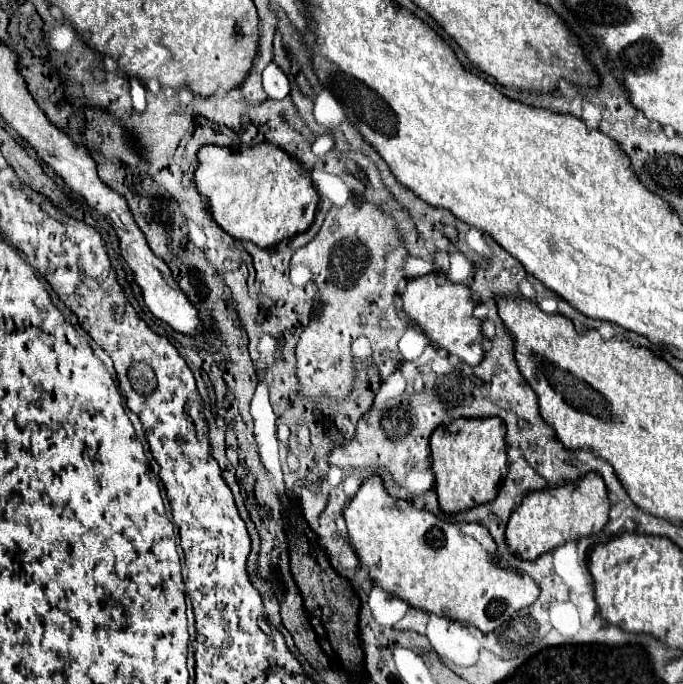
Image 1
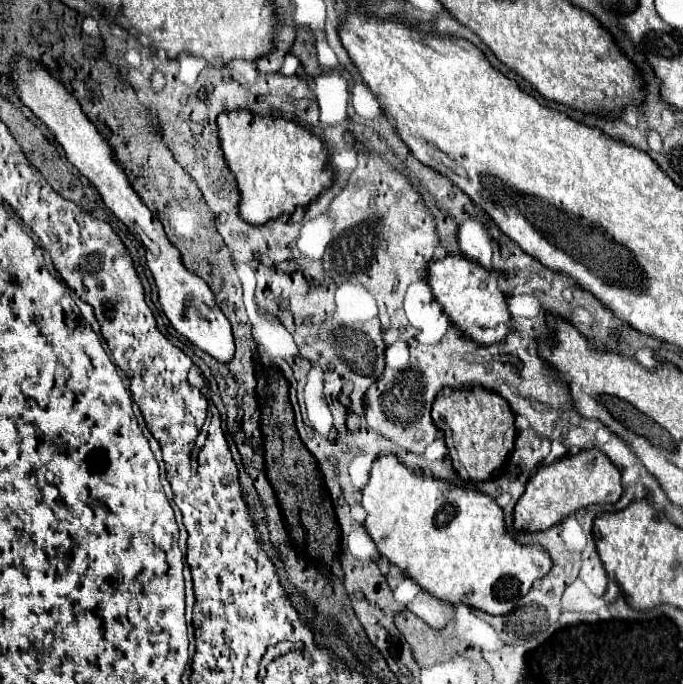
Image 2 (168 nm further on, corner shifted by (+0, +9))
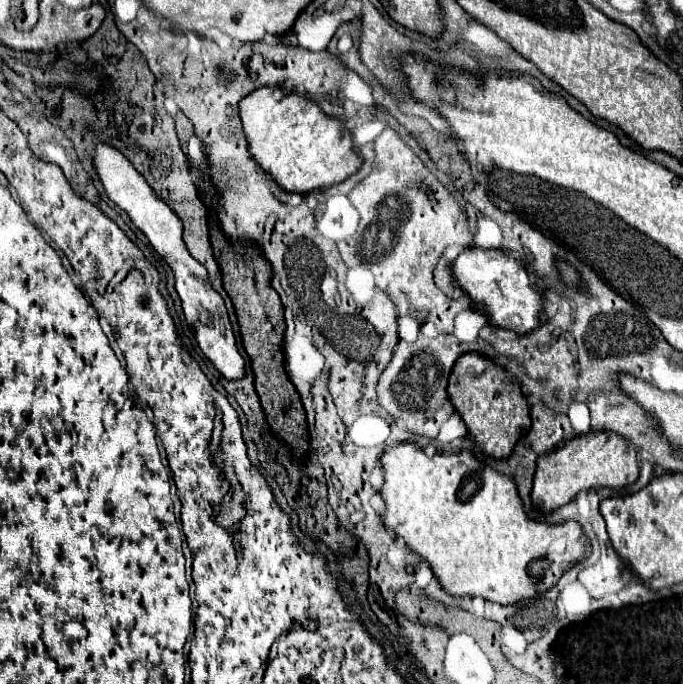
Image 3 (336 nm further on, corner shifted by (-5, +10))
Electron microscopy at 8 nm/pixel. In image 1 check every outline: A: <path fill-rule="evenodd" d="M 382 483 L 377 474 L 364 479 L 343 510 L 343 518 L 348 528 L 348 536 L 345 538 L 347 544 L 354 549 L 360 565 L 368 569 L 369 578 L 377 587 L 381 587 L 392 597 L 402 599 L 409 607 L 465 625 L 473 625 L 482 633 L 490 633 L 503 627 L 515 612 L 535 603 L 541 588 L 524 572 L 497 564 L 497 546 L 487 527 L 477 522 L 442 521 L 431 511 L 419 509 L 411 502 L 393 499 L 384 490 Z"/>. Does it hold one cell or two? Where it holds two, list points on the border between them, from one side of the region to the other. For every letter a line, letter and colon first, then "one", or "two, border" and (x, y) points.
A: one

